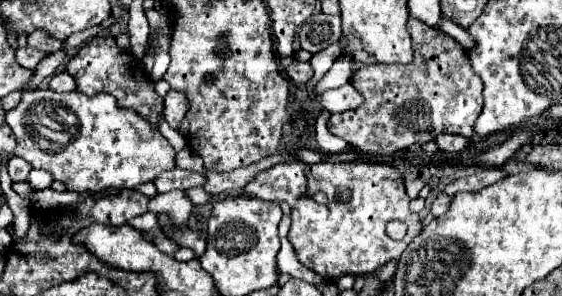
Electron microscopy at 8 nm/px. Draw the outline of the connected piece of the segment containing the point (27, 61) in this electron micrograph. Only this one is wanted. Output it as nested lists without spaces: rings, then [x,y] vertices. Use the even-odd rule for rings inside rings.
[[[22,47],[22,49],[16,51],[16,61],[24,69],[34,69],[44,57],[46,57],[44,51],[38,51],[38,49],[32,49],[32,47]]]

